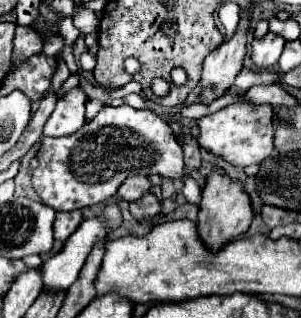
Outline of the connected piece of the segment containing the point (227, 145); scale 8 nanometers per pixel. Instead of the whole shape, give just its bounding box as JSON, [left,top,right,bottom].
[197,104,275,166]

